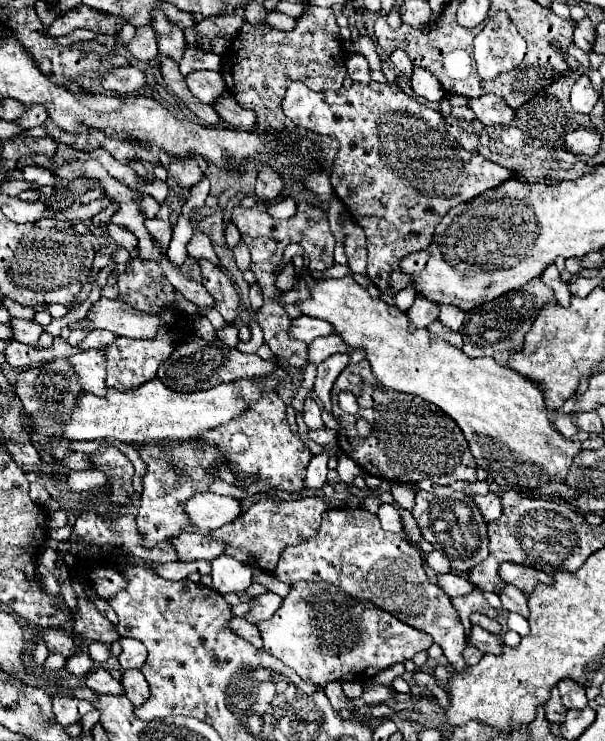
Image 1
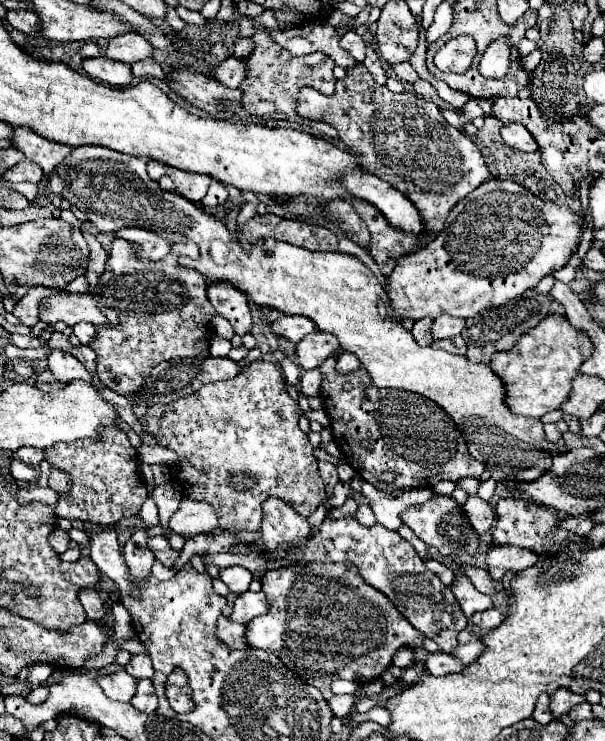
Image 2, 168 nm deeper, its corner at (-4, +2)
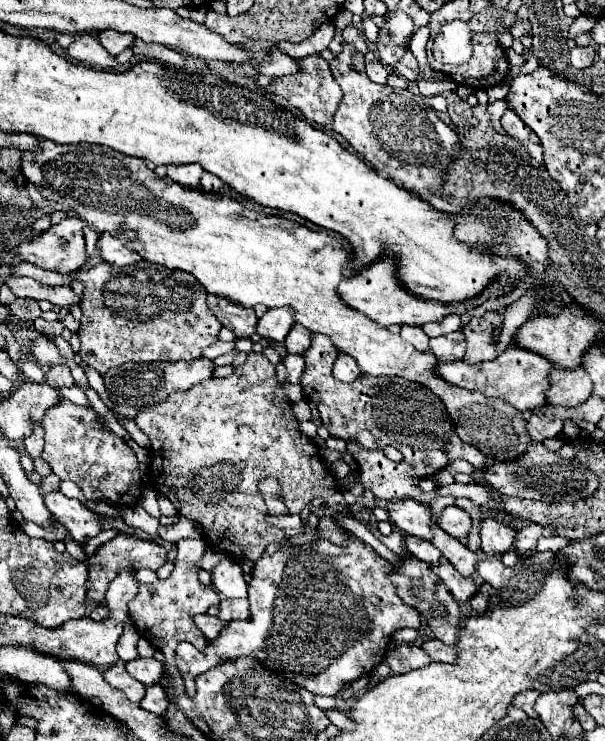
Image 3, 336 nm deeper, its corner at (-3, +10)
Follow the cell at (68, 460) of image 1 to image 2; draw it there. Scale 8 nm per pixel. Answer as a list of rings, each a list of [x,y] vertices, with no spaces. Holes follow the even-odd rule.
[[[51,468],[51,474],[49,474],[49,486],[61,494],[69,492],[71,488],[71,480],[69,480],[69,474],[67,472],[61,472],[59,468]]]

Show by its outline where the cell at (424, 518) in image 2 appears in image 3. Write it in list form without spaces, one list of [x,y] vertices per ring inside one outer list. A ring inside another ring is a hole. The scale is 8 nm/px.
[[[398,500],[388,502],[386,510],[390,514],[390,524],[394,524],[394,528],[424,540],[432,538],[430,524],[436,522],[436,518],[430,514],[428,504],[420,504],[416,500]]]

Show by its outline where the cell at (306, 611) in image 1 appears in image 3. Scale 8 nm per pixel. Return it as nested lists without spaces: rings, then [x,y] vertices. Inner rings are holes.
[[[350,534],[350,536],[352,536],[352,540],[348,540],[348,544],[342,544],[342,546],[332,544],[330,540],[316,540],[316,542],[304,544],[304,546],[282,546],[282,548],[280,548],[278,552],[274,552],[274,554],[264,554],[264,556],[260,556],[260,560],[258,560],[258,562],[254,564],[254,568],[252,568],[252,580],[250,580],[250,584],[248,584],[248,592],[250,592],[250,596],[248,596],[248,602],[250,602],[250,618],[248,618],[248,620],[234,620],[234,622],[230,622],[226,628],[220,630],[220,636],[216,636],[216,640],[210,640],[210,642],[206,644],[204,650],[194,648],[190,642],[182,642],[180,646],[177,646],[175,659],[176,656],[178,656],[182,662],[186,662],[186,666],[188,666],[188,676],[190,676],[192,680],[196,680],[196,676],[200,676],[200,674],[212,670],[216,664],[232,662],[232,660],[238,660],[238,658],[242,658],[242,656],[254,656],[254,658],[256,658],[260,664],[264,664],[266,668],[270,668],[270,670],[274,670],[274,672],[280,672],[286,680],[290,680],[290,682],[302,686],[302,688],[306,688],[306,690],[312,692],[312,694],[336,696],[336,692],[340,692],[340,690],[342,690],[346,684],[350,684],[352,680],[356,680],[356,678],[360,678],[360,676],[364,676],[364,674],[370,674],[370,672],[384,660],[384,654],[386,654],[388,640],[390,640],[392,632],[398,630],[398,628],[406,628],[406,626],[410,626],[410,628],[420,628],[420,614],[416,612],[416,608],[404,604],[404,602],[398,598],[396,588],[394,588],[394,584],[390,582],[390,574],[394,572],[394,566],[392,566],[390,562],[386,562],[384,558],[380,558],[368,544],[364,544],[362,540],[358,540],[354,534]]]

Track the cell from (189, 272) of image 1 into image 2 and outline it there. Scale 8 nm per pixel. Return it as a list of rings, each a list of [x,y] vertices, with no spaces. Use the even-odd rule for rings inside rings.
[[[113,240],[105,272],[99,276],[99,284],[93,290],[97,306],[111,320],[111,326],[97,326],[97,336],[91,348],[97,354],[97,374],[103,386],[111,388],[117,394],[131,396],[133,392],[137,392],[145,384],[149,372],[163,360],[195,356],[203,358],[209,352],[209,338],[213,336],[211,318],[215,316],[215,308],[207,300],[207,280],[195,268],[177,264],[179,256],[199,256],[197,244],[183,240],[173,246],[167,258],[153,262],[139,256],[139,248],[129,244],[127,240]]]

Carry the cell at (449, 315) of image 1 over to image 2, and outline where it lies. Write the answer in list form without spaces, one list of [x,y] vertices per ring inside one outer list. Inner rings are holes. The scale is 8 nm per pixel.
[[[437,316],[437,320],[433,322],[433,328],[431,328],[431,334],[433,334],[433,338],[437,338],[437,340],[457,336],[457,334],[463,330],[463,326],[465,326],[463,322],[465,322],[465,320],[453,318],[453,316]]]

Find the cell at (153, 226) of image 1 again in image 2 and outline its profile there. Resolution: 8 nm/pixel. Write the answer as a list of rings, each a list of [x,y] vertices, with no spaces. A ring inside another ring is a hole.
[[[131,226],[131,228],[117,230],[115,236],[139,244],[139,246],[141,246],[141,256],[143,256],[143,258],[149,258],[149,260],[161,260],[161,258],[165,258],[165,256],[169,254],[169,250],[171,250],[169,240],[161,238],[159,234],[155,234],[155,232],[151,232],[151,230],[143,230],[143,228]]]

